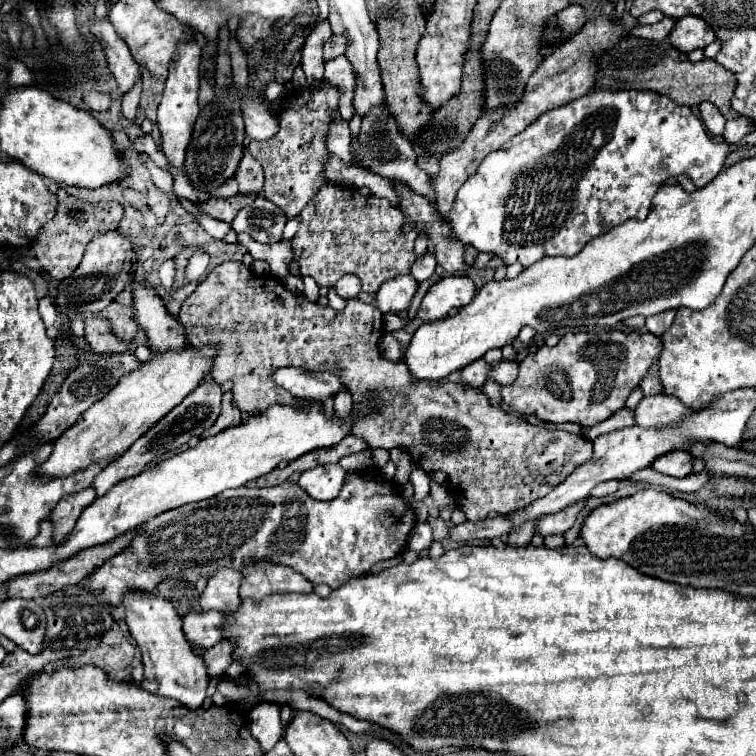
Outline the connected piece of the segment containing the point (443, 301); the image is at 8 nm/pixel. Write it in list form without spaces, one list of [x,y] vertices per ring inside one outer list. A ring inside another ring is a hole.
[[[447,275],[439,279],[421,301],[417,317],[423,321],[443,319],[449,309],[465,307],[475,297],[475,283],[463,275]]]

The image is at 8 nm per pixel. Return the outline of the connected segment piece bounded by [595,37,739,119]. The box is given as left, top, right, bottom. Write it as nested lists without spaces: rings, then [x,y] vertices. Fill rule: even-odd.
[[[627,37],[617,47],[605,53],[599,61],[599,89],[641,89],[657,91],[671,97],[679,105],[699,105],[709,101],[719,107],[725,119],[735,119],[739,113],[731,109],[731,97],[735,93],[735,75],[723,69],[713,59],[703,59],[691,63],[685,53],[675,49],[667,39],[665,41],[647,41],[643,37]]]

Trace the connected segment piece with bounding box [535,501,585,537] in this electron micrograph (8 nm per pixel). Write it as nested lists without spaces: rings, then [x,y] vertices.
[[[579,501],[579,503],[567,507],[567,509],[563,509],[563,511],[559,511],[559,513],[555,513],[555,515],[539,517],[539,521],[537,521],[537,525],[535,525],[535,533],[541,535],[541,537],[565,533],[565,531],[573,525],[573,521],[575,521],[577,513],[583,509],[583,505],[585,505],[585,501]]]

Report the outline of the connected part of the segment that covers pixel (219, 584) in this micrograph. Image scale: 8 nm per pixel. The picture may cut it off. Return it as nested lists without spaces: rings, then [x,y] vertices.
[[[221,569],[217,571],[209,583],[205,593],[201,595],[201,609],[203,611],[219,611],[219,613],[235,613],[241,605],[239,599],[239,587],[241,587],[243,575],[233,569]]]

